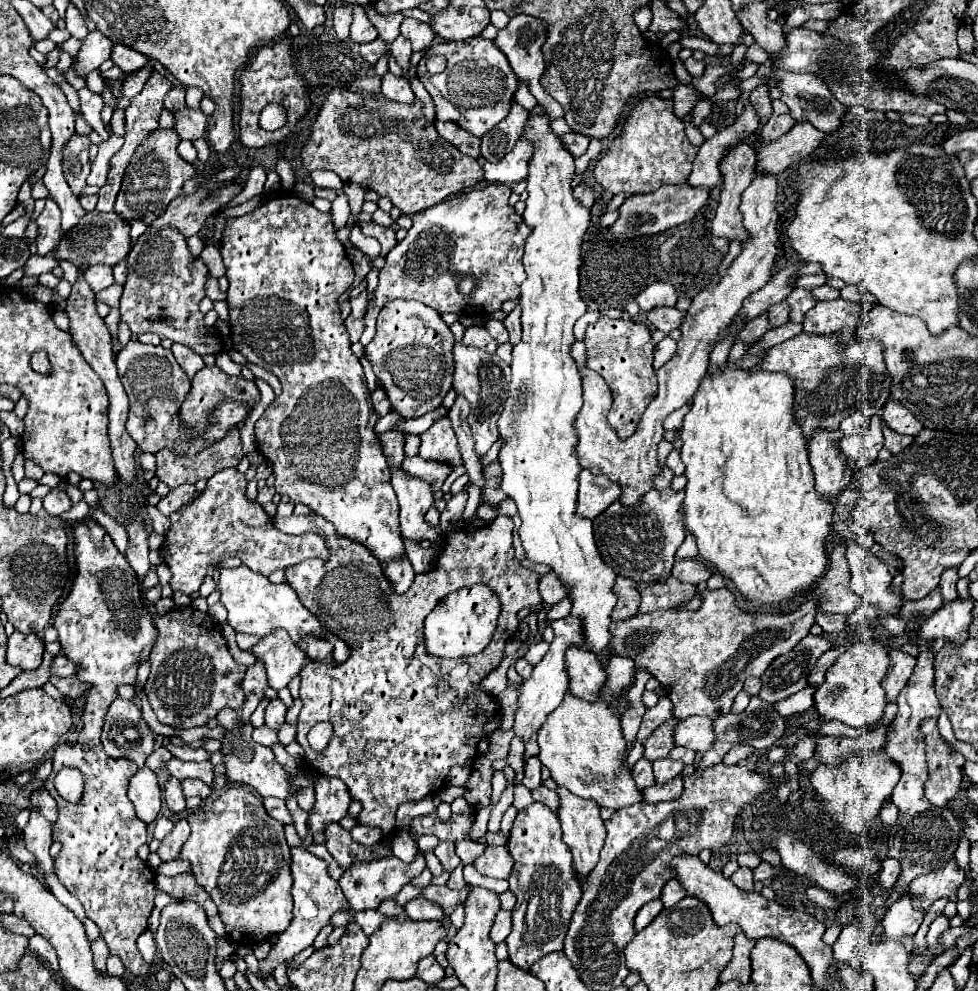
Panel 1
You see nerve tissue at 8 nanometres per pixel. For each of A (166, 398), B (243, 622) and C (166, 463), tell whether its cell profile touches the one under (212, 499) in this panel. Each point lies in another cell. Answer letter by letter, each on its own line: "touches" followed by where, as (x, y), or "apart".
A: apart
B: touches (253, 571)
C: touches (220, 471)

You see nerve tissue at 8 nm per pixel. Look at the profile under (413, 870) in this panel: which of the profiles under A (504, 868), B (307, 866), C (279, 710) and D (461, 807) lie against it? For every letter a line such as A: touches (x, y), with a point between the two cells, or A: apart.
A: apart
B: touches (343, 894)
C: apart
D: apart

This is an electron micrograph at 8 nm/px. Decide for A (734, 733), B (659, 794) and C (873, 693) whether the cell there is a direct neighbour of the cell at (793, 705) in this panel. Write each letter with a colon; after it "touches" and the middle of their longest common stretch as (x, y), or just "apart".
A: touches (778, 711)
B: apart
C: touches (813, 697)

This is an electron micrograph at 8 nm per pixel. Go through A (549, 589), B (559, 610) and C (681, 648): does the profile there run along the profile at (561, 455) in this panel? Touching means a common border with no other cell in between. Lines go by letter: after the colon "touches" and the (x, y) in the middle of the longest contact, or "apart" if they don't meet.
A: touches (562, 581)
B: touches (571, 604)
C: touches (609, 640)

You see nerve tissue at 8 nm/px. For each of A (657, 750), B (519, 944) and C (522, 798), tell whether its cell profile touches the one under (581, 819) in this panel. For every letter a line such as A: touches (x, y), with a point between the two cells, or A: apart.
A: apart
B: touches (569, 848)
C: apart

